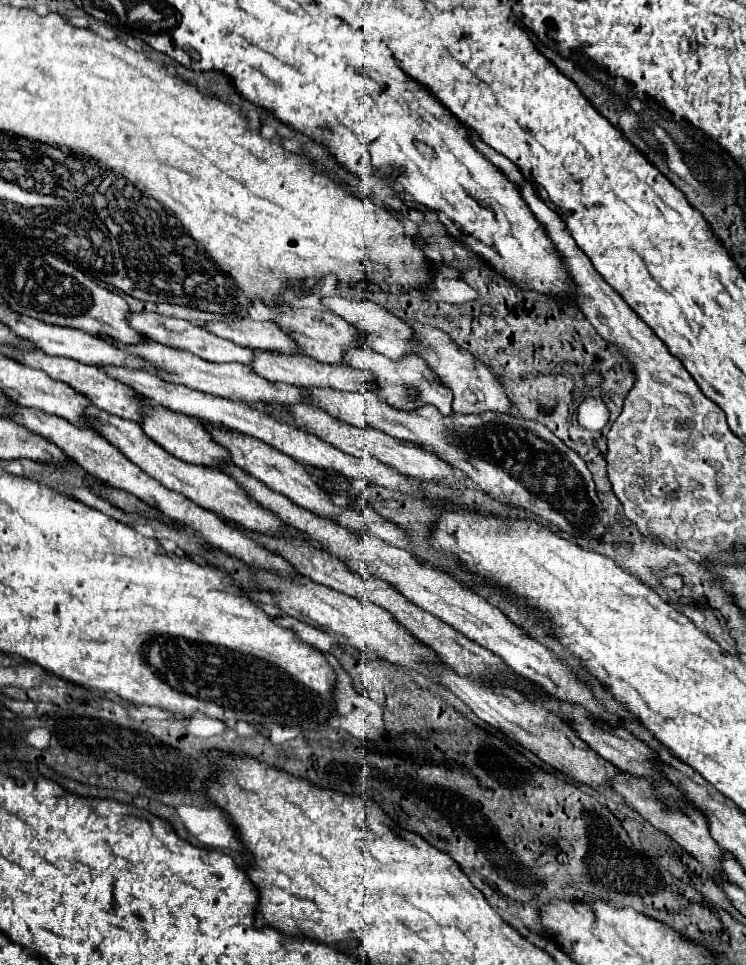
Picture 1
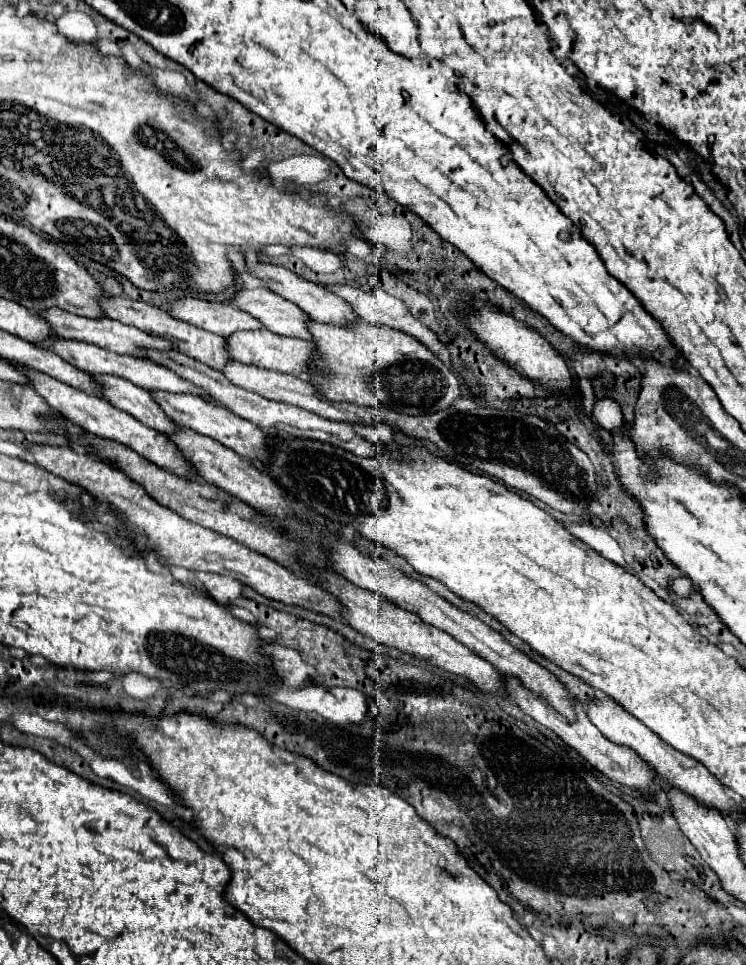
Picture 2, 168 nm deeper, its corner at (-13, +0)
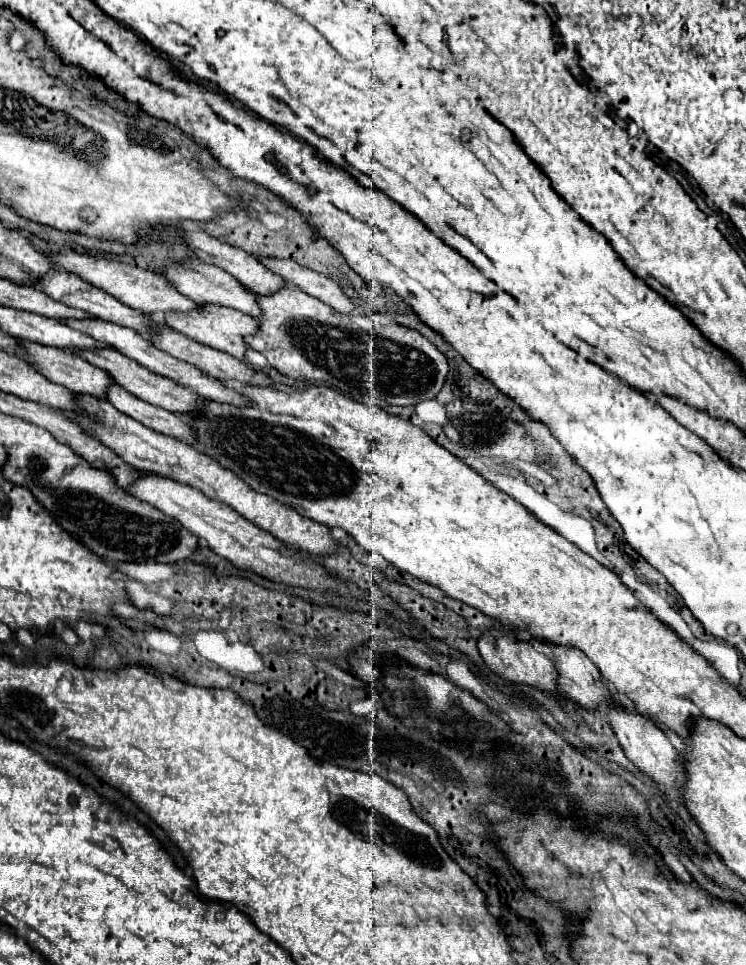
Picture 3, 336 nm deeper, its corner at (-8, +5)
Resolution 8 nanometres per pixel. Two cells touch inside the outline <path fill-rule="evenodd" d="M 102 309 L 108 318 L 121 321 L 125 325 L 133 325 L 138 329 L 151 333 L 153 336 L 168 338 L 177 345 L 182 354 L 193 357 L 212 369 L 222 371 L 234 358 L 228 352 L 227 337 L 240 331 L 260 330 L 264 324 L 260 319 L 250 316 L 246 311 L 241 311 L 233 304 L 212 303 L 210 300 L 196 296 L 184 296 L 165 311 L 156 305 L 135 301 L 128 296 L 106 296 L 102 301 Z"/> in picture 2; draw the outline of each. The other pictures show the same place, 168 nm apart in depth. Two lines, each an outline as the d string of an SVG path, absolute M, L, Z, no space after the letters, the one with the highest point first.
M124 295L121 297L106 296L101 302L102 309L104 309L108 318L121 321L125 325L133 325L133 327L137 327L145 333L151 333L153 336L168 338L169 341L173 341L177 345L179 352L205 363L212 369L222 371L228 363L234 361L234 358L228 352L228 339L226 337L216 335L216 333L206 331L206 329L200 329L200 327L185 323L185 321L179 321L161 307L135 301Z
M196 296L181 297L166 312L179 321L226 338L236 332L264 328L260 319L250 316L233 304L212 303Z

